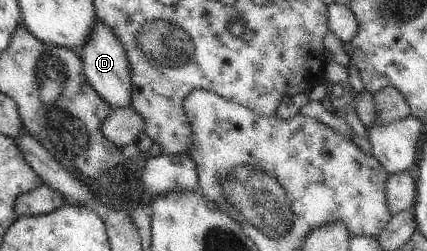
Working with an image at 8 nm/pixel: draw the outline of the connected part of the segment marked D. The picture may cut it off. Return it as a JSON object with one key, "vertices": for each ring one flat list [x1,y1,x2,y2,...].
{"vertices":[[94,19,91,33,86,38,80,52,87,81,109,106,116,110,131,104,131,66,125,46,117,39,114,31,103,20]]}

